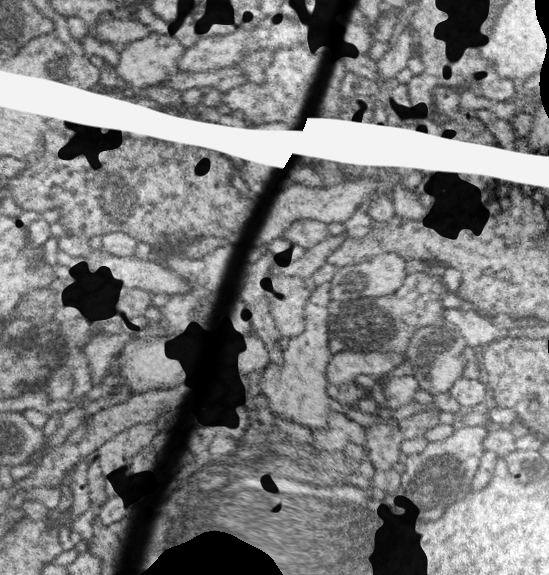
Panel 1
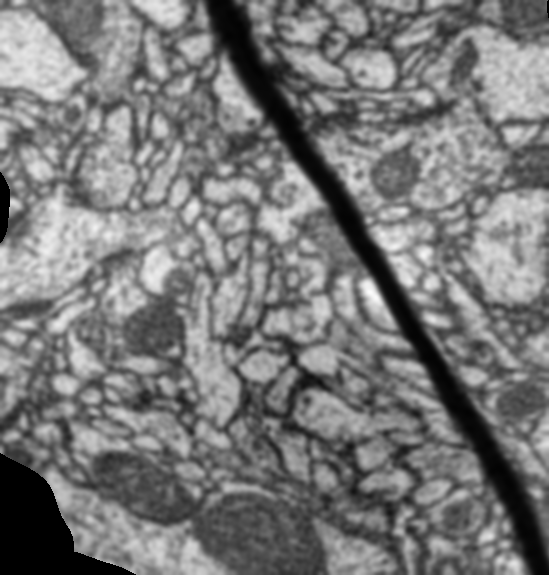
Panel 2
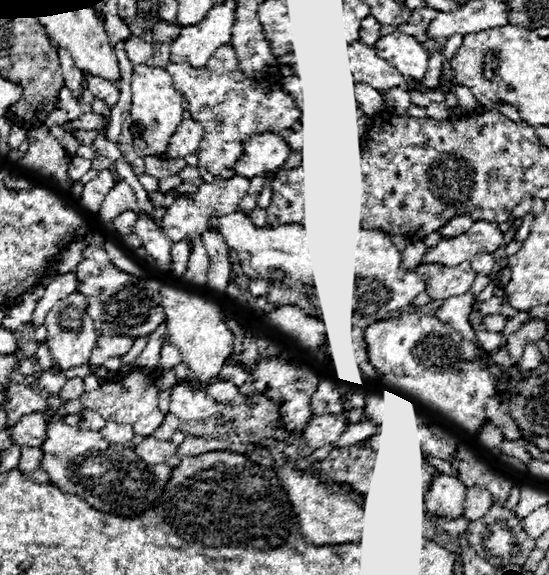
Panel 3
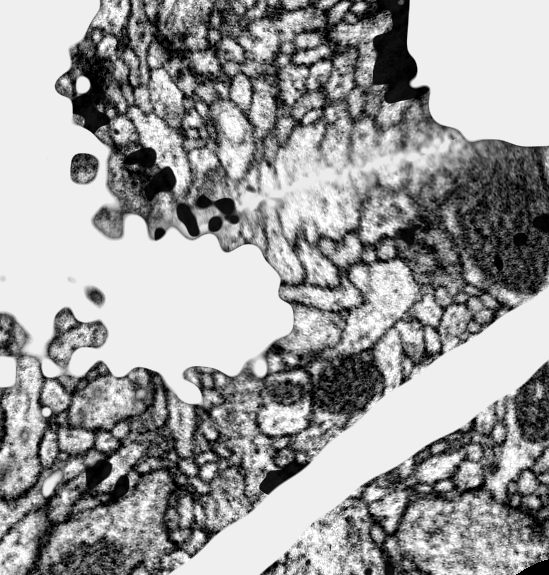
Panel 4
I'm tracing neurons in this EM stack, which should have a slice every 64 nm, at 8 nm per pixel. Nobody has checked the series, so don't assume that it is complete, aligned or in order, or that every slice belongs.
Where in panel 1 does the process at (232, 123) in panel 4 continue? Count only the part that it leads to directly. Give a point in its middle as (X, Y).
(162, 363)

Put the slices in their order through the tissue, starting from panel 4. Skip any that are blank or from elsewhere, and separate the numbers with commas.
4, 1, 2, 3

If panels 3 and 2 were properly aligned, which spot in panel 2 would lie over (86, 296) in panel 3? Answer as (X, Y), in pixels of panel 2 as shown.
(112, 310)

